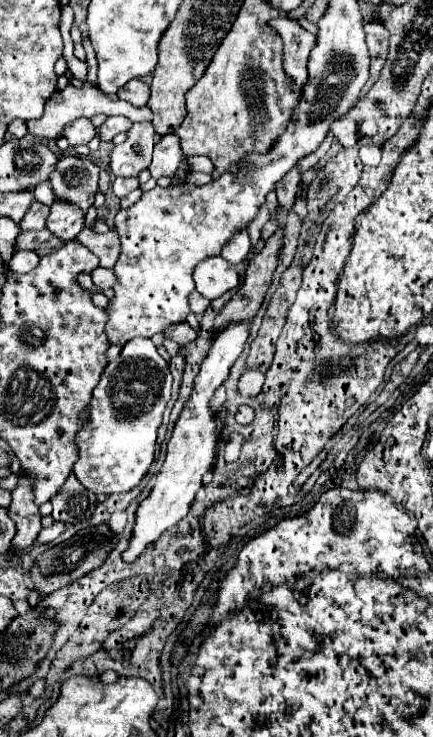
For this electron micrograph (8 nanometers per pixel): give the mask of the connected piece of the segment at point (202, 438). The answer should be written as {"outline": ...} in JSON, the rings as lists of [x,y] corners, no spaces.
{"outline":[[[183,407],[175,423],[173,435],[167,441],[167,457],[165,457],[161,471],[157,473],[157,481],[149,497],[145,497],[135,511],[135,527],[131,531],[129,547],[121,555],[125,563],[133,563],[145,551],[149,543],[159,539],[163,531],[175,527],[189,513],[187,509],[191,507],[195,493],[201,487],[203,475],[215,463],[217,441],[219,437],[215,435],[215,415],[209,409],[191,411],[189,407]]]}

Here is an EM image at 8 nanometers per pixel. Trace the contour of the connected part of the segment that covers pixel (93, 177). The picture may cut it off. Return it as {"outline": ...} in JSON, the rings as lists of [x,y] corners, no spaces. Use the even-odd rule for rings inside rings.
{"outline":[[[63,155],[57,163],[55,175],[51,175],[51,187],[57,199],[71,199],[79,207],[93,205],[97,193],[99,167],[91,159],[81,159],[79,155]]]}

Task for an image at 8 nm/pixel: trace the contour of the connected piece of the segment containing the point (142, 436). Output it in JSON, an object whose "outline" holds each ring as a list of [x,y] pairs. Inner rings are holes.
{"outline":[[[135,337],[127,341],[121,355],[111,361],[99,385],[93,389],[89,409],[83,411],[83,427],[75,435],[79,457],[73,465],[75,477],[93,493],[131,491],[153,463],[157,429],[171,393],[171,371],[157,353],[151,339]]]}

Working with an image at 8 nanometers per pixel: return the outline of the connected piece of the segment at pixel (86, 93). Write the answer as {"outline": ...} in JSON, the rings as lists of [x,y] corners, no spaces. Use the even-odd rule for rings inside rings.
{"outline":[[[85,83],[81,89],[75,89],[73,85],[67,85],[63,91],[57,91],[49,97],[49,101],[45,103],[45,113],[39,119],[27,121],[27,129],[31,135],[35,135],[37,139],[57,139],[63,135],[63,127],[79,117],[93,117],[97,113],[103,115],[123,115],[129,117],[131,121],[151,121],[153,119],[153,111],[149,107],[143,109],[135,109],[129,103],[123,103],[121,99],[107,99],[95,85],[91,87],[90,83]]]}

